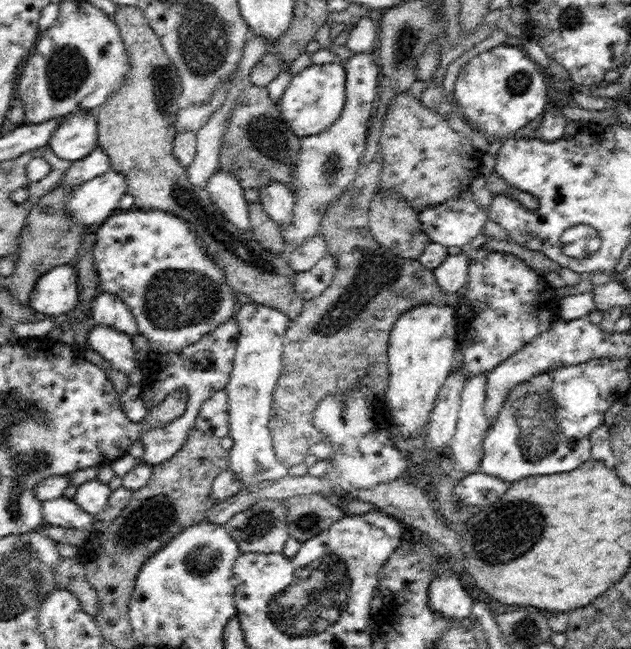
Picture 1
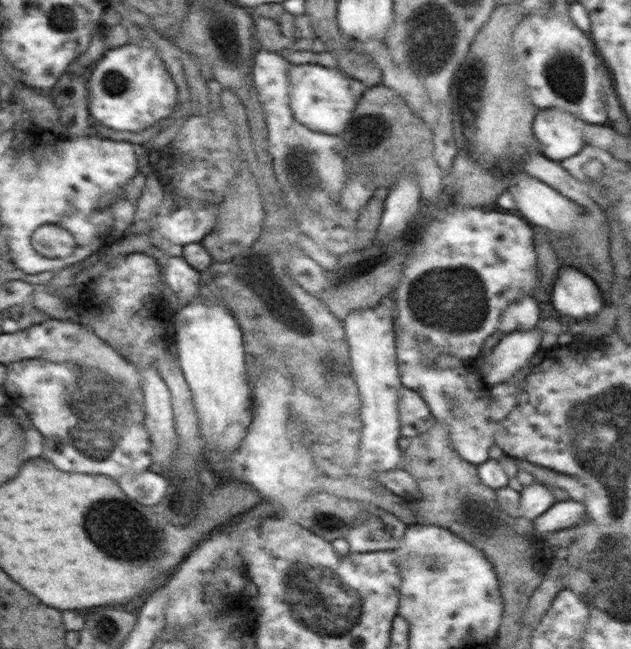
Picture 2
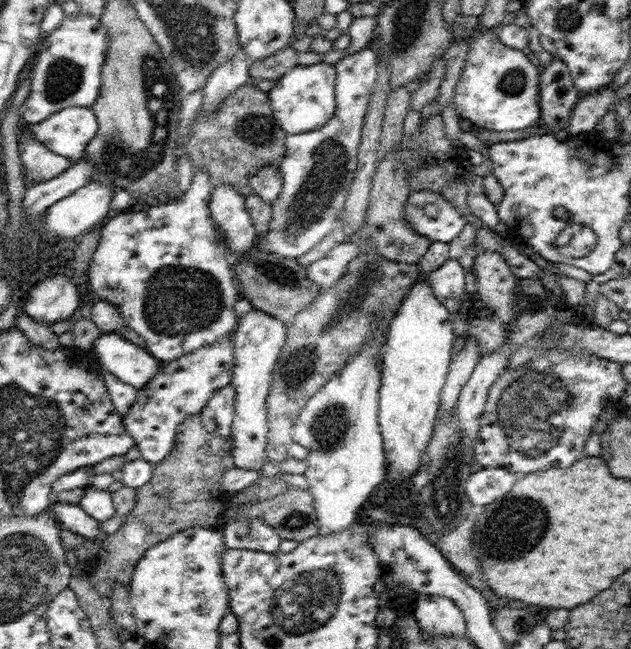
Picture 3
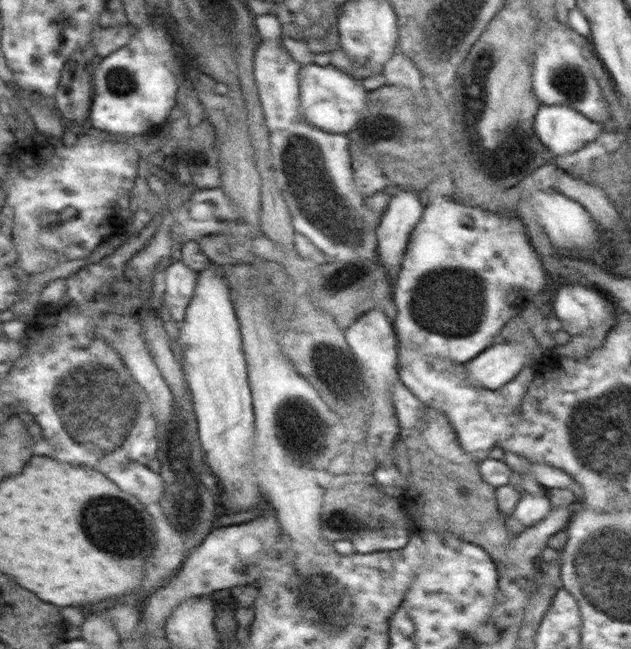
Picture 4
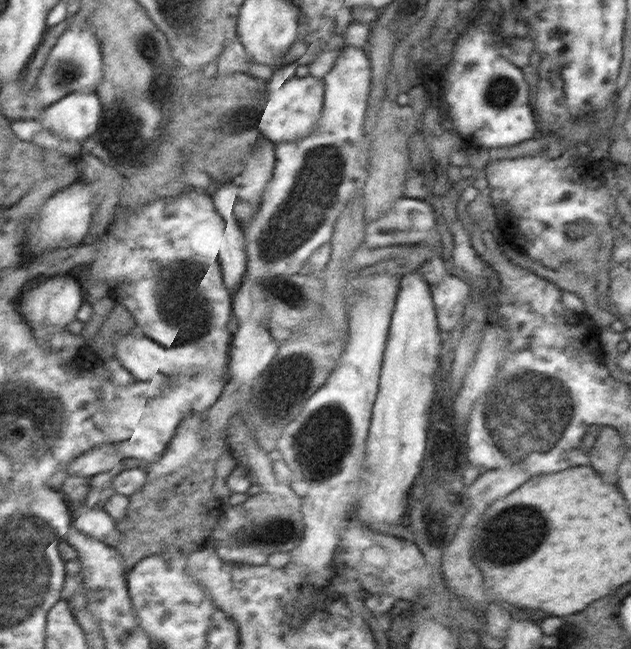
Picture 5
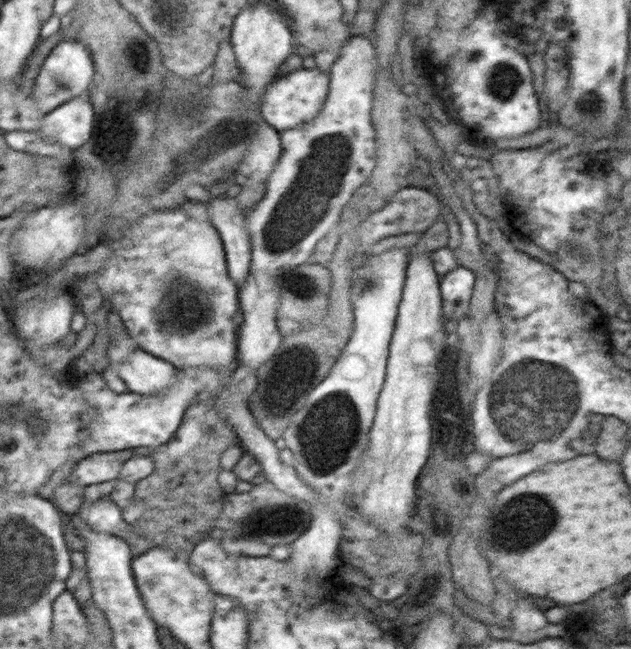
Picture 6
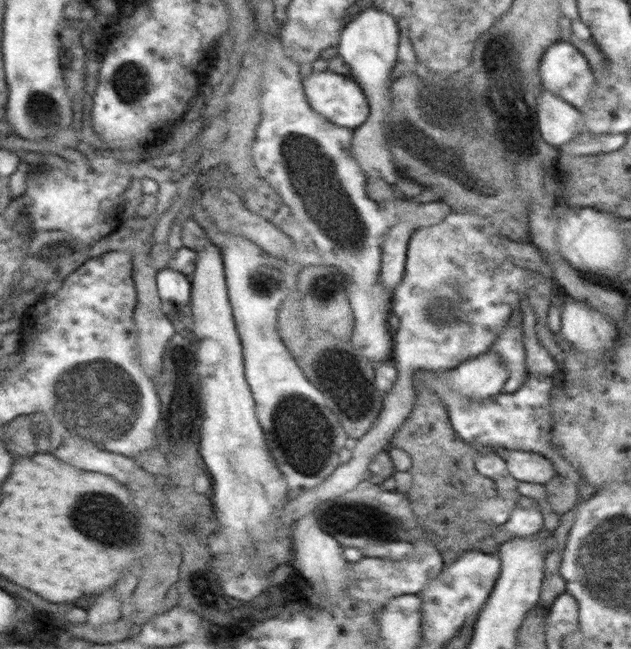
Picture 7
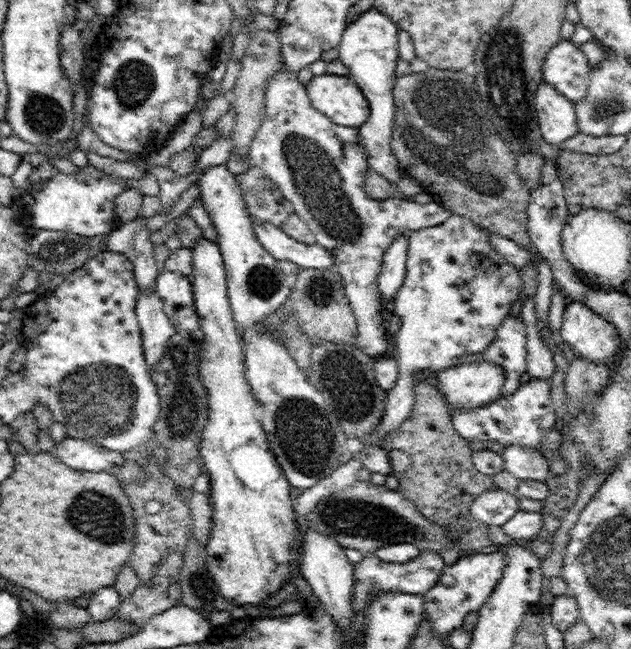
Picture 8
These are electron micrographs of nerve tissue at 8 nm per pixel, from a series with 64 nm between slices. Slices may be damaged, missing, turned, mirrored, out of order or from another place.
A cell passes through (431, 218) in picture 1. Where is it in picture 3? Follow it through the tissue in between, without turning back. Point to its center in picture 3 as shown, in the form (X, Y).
(449, 223)

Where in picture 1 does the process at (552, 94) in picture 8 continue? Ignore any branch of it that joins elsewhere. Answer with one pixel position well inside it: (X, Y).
(75, 137)

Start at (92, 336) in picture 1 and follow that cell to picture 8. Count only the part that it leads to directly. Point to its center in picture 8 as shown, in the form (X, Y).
(471, 385)

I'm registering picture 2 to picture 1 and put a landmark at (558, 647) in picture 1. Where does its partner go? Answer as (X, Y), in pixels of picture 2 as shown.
(72, 647)

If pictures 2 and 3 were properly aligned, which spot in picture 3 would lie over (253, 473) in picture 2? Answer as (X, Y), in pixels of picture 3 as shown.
(377, 473)

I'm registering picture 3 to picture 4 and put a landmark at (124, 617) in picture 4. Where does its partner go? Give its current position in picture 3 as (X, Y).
(506, 617)

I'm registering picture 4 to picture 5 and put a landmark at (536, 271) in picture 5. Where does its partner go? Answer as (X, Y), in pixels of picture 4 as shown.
(88, 261)

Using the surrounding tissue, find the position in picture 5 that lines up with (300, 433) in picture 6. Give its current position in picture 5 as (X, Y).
(294, 443)

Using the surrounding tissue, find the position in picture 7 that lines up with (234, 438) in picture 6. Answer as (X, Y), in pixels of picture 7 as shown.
(396, 438)

